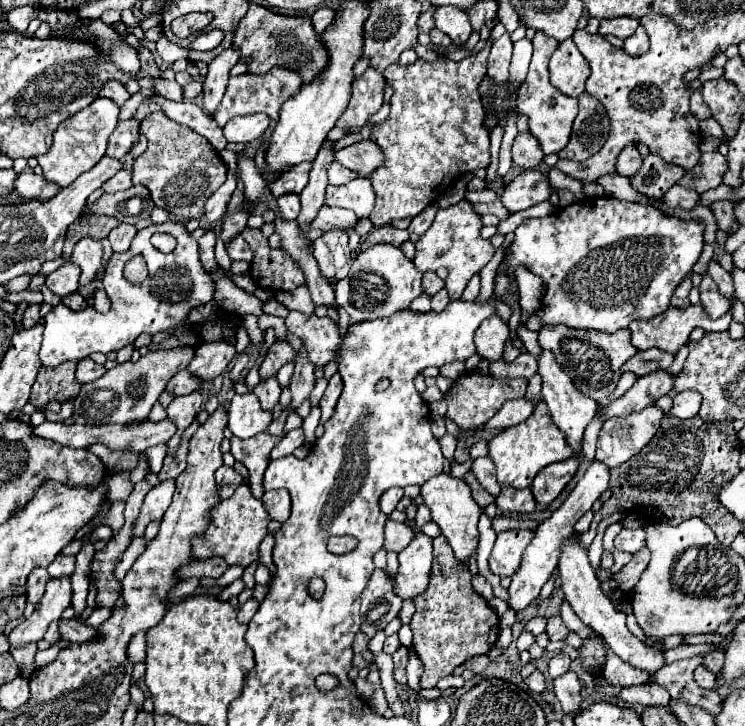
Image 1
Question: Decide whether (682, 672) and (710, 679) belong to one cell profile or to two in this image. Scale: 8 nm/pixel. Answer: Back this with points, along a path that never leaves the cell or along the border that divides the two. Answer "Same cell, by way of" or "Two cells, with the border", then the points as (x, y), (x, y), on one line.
Two cells, with the border (703, 665), (698, 666), (694, 672), (693, 677), (696, 684), (700, 688), (716, 690)

